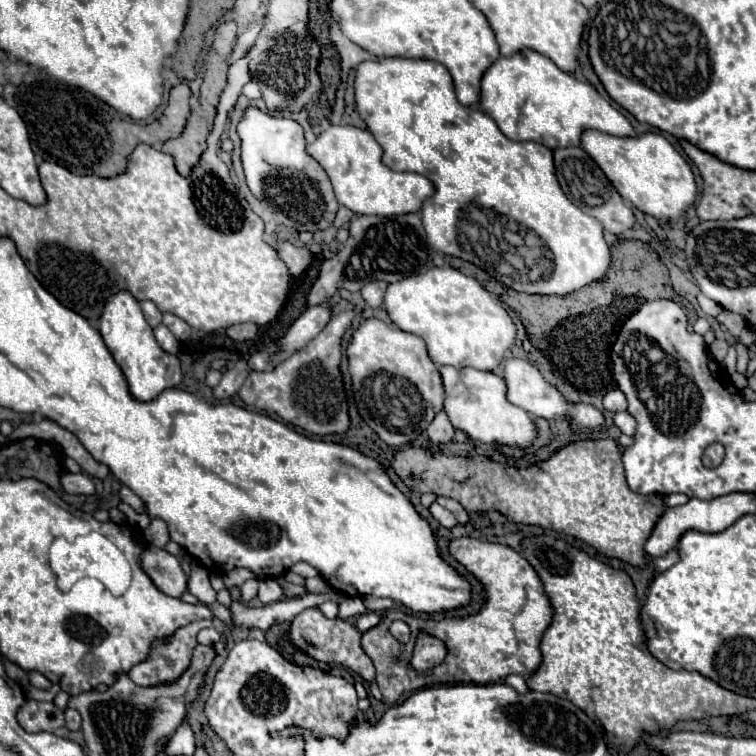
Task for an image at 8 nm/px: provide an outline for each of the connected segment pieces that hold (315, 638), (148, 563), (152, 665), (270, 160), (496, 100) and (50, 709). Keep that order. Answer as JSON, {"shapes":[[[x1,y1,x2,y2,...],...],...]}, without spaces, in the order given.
{"shapes":[[[307,608,303,610,299,616,295,616,295,620,289,626,289,634,287,638,299,648,303,650,307,656,319,660,319,662,327,662,327,664,341,664,345,668,351,668,353,672,357,672,363,680,373,682,375,680,375,666,371,662,371,658,363,652,361,648,361,634,359,630,349,624,347,620,335,618,329,620,325,618,319,608]],[[149,546,141,554,141,566,153,580,153,584,167,596,181,598,187,592,187,574,183,572,179,560,169,552]],[[197,620,179,628,169,642,155,642,151,658,131,668,129,678,137,686,159,686,179,680,191,664,197,632,209,626,213,626,211,620]],[[247,108,243,120,237,126,237,132,241,136,241,160,247,186,255,196,263,196,263,184,267,184,267,176,275,176,275,172,283,172,283,168,287,168,287,174,303,172,313,160,305,150,307,142,303,128,295,120,261,112,259,108]],[[523,50,511,58,501,56,483,76,481,80,481,102,479,106,483,108,483,112,487,112,497,124,499,130,517,142,539,142,551,150,557,148,567,148,567,146,579,146,581,144,581,134,585,130,599,130,611,136,637,136,637,132,633,130,633,126,629,124,629,120,615,110,591,84,577,80,575,76,559,70,551,60,547,60,545,56,531,52,531,50]],[[27,700,25,706,21,706,17,720,27,732,55,732,65,726,63,710,59,710,53,702]]]}

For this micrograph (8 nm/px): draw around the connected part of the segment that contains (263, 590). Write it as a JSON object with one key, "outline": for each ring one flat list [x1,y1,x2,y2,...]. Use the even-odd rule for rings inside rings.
{"outline":[[267,578,267,580,259,582,259,594,257,596,263,604,271,604,271,602,281,600,283,592,281,592,281,586,273,578]]}

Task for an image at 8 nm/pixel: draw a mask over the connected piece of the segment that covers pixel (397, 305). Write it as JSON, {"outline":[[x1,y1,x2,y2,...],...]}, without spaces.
{"outline":[[451,266,431,268,425,274,389,284,385,310,395,326,425,340,429,356,439,366,495,370,503,364,507,350,515,344,513,318,475,278]]}

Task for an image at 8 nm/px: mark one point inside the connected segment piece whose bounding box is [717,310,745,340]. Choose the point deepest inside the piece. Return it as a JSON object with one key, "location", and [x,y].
{"location":[733,322]}

